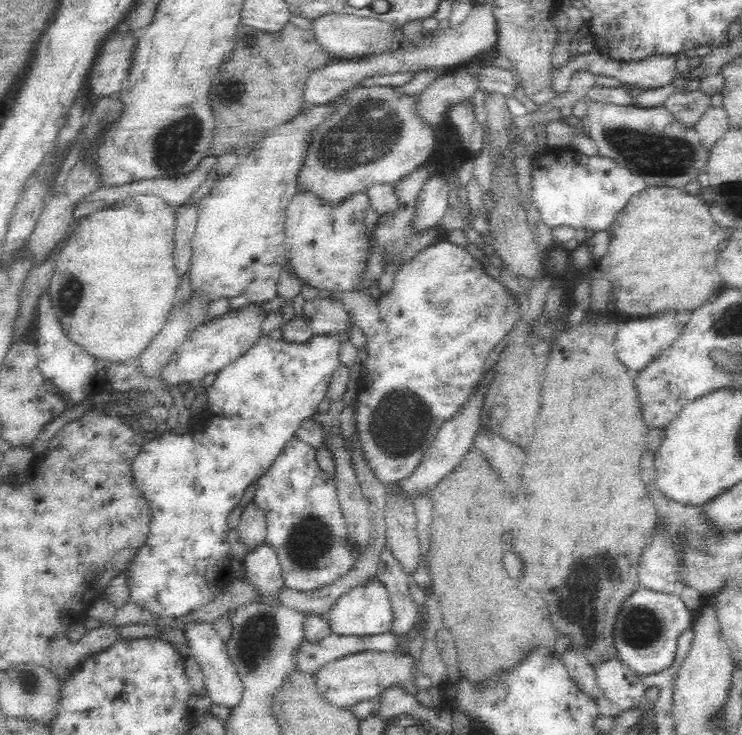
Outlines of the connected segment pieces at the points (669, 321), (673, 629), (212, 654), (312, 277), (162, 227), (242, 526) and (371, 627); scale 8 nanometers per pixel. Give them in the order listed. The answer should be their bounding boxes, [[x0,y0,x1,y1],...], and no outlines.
[[614,314,681,378],[615,587,698,676],[185,623,244,710],[284,192,375,296],[46,193,179,362],[236,502,267,552],[327,575,395,636]]

